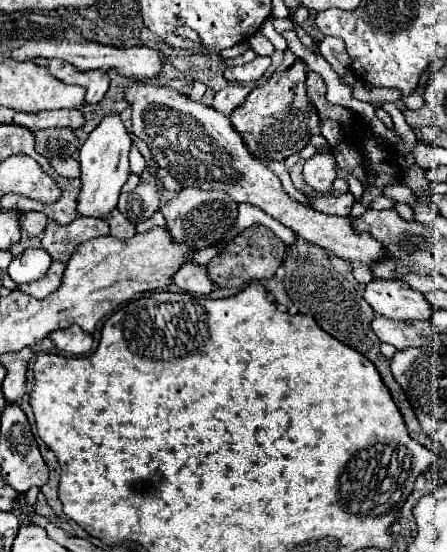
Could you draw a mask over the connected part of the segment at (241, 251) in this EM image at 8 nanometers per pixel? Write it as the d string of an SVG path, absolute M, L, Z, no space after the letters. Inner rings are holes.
M251 226L243 230L235 240L231 240L219 256L215 256L205 268L207 276L211 276L211 282L219 288L233 288L241 284L249 284L253 280L267 280L273 278L275 270L281 266L285 256L285 244L265 226Z

